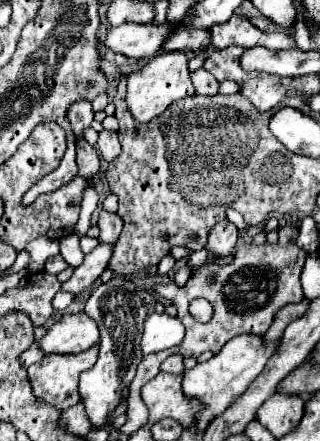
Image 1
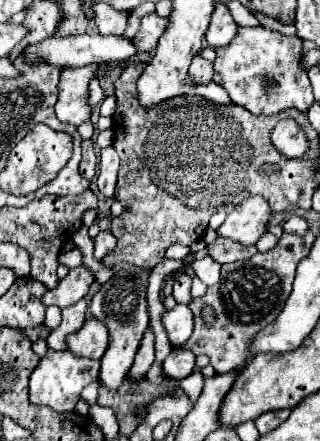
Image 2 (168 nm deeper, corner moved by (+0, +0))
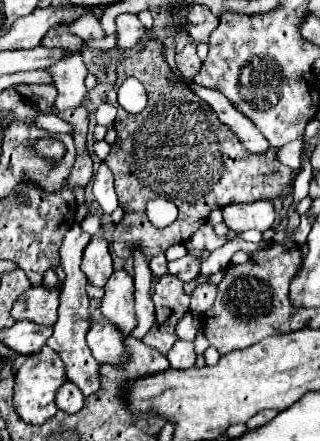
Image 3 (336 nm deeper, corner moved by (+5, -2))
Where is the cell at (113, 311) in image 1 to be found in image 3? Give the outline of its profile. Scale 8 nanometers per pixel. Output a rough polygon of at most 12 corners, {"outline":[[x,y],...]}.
{"outline":[[116,270],[102,298],[102,314],[124,334],[136,326],[134,278]]}

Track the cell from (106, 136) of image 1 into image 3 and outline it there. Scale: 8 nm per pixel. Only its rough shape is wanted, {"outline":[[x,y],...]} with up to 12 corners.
{"outline":[[112,172],[94,176],[94,196],[106,216],[118,208]]}

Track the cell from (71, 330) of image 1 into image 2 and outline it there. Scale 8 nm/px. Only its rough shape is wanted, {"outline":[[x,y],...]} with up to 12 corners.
{"outline":[[97,318],[67,336],[75,356],[101,360],[107,328]]}

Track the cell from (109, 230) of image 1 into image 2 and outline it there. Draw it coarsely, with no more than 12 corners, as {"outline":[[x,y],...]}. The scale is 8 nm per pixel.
{"outline":[[111,230],[95,236],[95,260],[113,252],[117,238]]}

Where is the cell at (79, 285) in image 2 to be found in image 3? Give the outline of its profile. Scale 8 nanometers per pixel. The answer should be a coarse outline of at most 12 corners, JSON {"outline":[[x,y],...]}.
{"outline":[[32,286],[10,310],[14,320],[54,326],[58,290]]}

